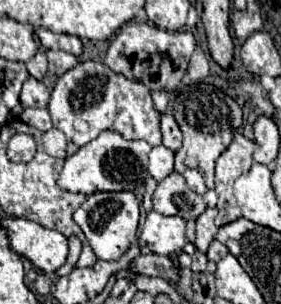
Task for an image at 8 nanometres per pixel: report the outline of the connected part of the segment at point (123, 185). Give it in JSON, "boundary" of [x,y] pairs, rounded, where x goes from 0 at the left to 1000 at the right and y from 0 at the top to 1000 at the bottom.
{"boundary":[[[367,431],[324,470],[281,484],[281,497],[231,523],[231,549],[210,576],[210,615],[253,635],[345,635],[345,628],[480,628],[523,582],[523,510],[537,477],[509,457],[438,457],[416,431]]]}

